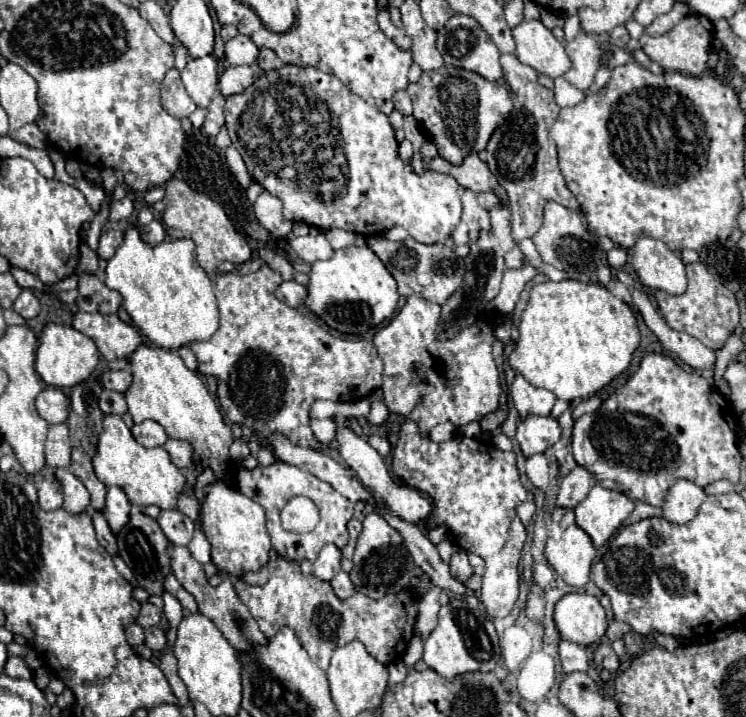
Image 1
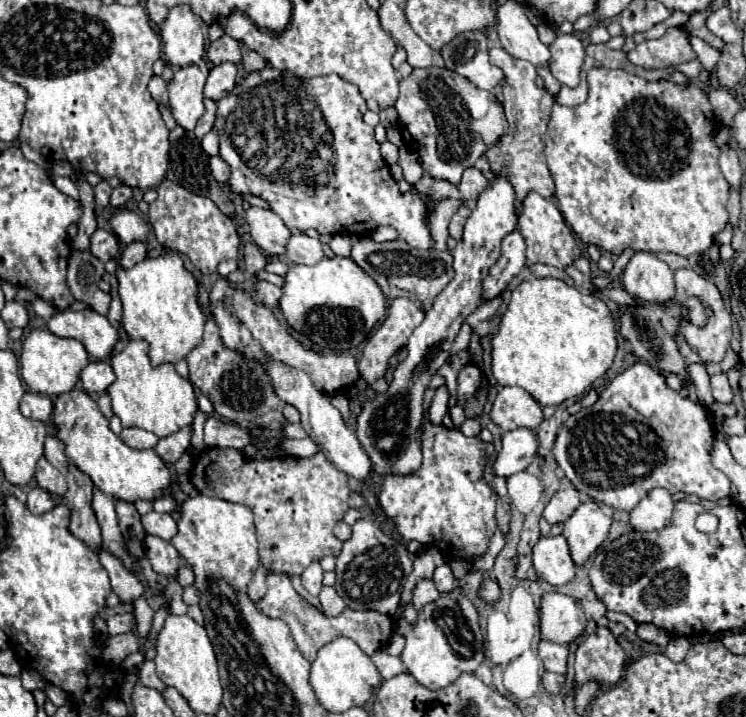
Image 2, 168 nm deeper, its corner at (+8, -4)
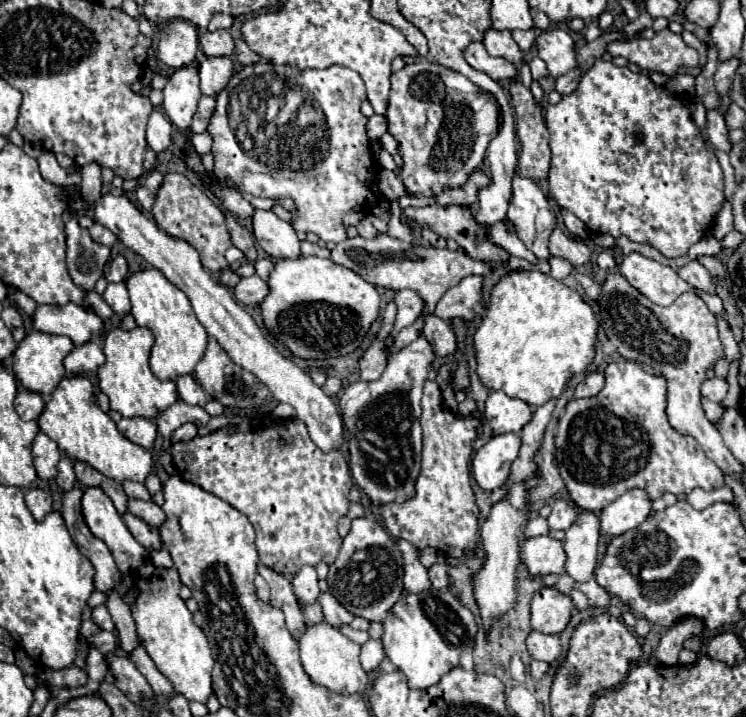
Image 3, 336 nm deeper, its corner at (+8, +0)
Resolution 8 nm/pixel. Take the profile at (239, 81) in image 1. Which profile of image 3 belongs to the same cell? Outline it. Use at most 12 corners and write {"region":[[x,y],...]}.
{"region":[[230,57],[204,59],[200,89],[216,97],[230,81]]}

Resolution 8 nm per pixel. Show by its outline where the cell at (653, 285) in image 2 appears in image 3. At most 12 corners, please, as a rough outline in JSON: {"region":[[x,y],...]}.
{"region":[[640,253],[620,273],[646,299],[664,307],[692,285],[672,267]]}

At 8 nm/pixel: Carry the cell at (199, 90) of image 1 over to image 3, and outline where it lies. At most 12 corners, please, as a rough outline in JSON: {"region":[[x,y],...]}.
{"region":[[194,65],[176,69],[164,87],[162,109],[188,129],[200,101]]}

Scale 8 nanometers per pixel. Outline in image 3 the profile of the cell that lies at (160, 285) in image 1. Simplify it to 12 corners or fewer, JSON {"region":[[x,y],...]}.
{"region":[[154,267],[126,287],[136,325],[156,337],[152,373],[192,373],[208,333]]}

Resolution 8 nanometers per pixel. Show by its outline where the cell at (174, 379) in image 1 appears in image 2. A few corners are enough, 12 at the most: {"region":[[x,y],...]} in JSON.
{"region":[[132,339],[110,357],[122,427],[168,437],[192,423],[192,383]]}

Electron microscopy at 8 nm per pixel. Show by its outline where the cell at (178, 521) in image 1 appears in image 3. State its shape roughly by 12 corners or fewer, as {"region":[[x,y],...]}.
{"region":[[130,499],[128,511],[152,527],[166,521],[154,501]]}

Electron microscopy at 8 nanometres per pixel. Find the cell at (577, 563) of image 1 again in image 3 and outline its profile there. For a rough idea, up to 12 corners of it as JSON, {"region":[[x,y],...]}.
{"region":[[526,539],[522,563],[532,575],[562,575],[562,541]]}

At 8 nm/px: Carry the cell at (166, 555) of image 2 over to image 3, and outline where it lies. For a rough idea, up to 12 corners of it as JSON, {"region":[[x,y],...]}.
{"region":[[130,513],[122,519],[146,549],[160,549],[160,529]]}

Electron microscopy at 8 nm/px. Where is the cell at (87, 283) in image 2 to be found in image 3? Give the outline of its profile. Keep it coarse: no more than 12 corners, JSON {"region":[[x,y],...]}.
{"region":[[76,219],[66,225],[66,267],[86,293],[104,275],[110,249]]}

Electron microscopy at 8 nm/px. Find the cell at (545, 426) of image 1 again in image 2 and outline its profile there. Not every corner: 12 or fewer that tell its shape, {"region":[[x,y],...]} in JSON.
{"region":[[526,427],[504,433],[492,465],[496,477],[524,471],[538,439]]}

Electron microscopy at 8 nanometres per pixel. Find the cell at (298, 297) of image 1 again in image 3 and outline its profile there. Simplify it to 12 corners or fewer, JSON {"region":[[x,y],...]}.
{"region":[[258,275],[240,279],[234,297],[242,305],[258,305],[270,285]]}

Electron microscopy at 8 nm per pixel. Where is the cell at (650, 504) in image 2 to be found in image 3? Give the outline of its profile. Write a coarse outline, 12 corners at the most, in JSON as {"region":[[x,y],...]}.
{"region":[[644,489],[626,491],[600,515],[618,537],[652,515]]}

